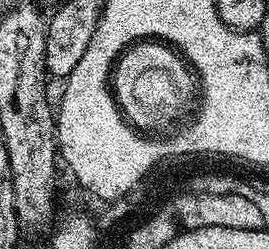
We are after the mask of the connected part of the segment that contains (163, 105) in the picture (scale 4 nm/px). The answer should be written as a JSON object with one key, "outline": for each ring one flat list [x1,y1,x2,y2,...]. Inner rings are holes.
{"outline":[[134,35,134,39,126,39,126,43,114,51,114,59,110,59,110,67,106,67,106,79,102,79,102,91,106,91,106,99,110,99,114,115,118,115,118,123,122,123,134,139,142,139,142,143,174,143,174,139,190,135,201,120,202,110,208,106,204,86,204,71,195,63,191,51,174,45,170,35]]}

